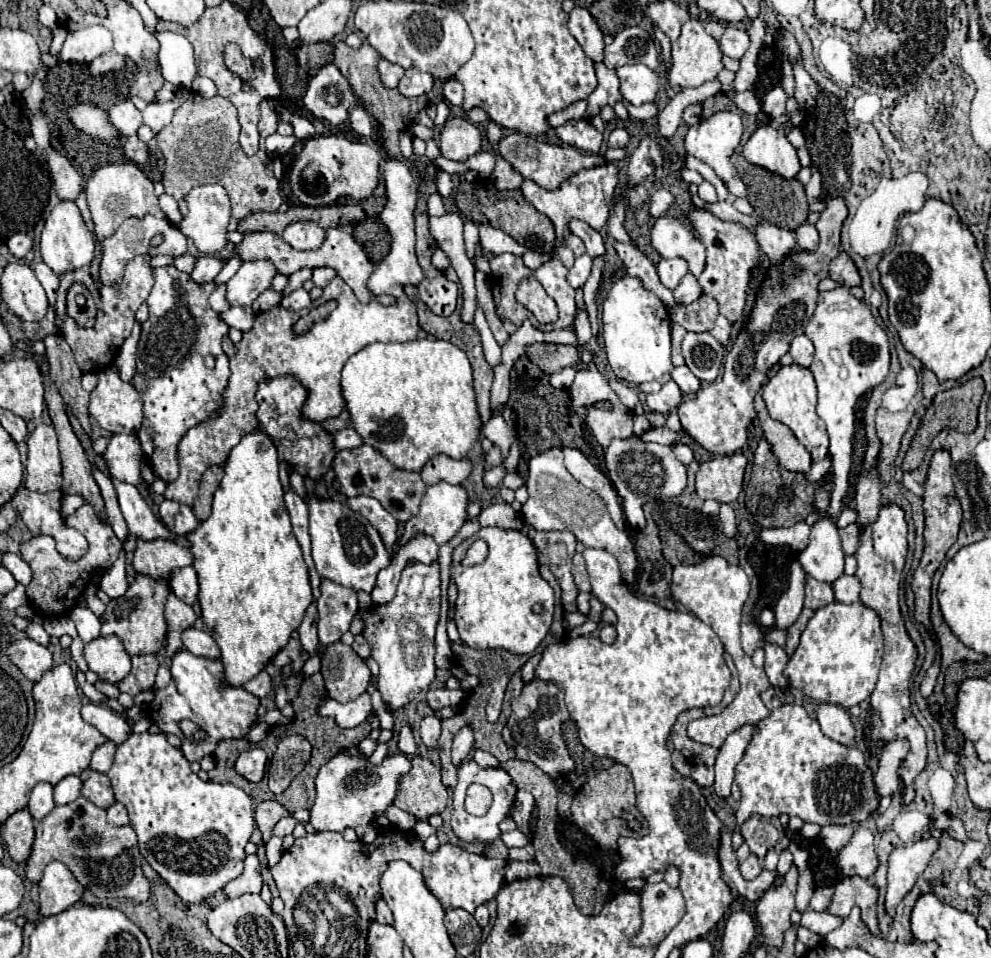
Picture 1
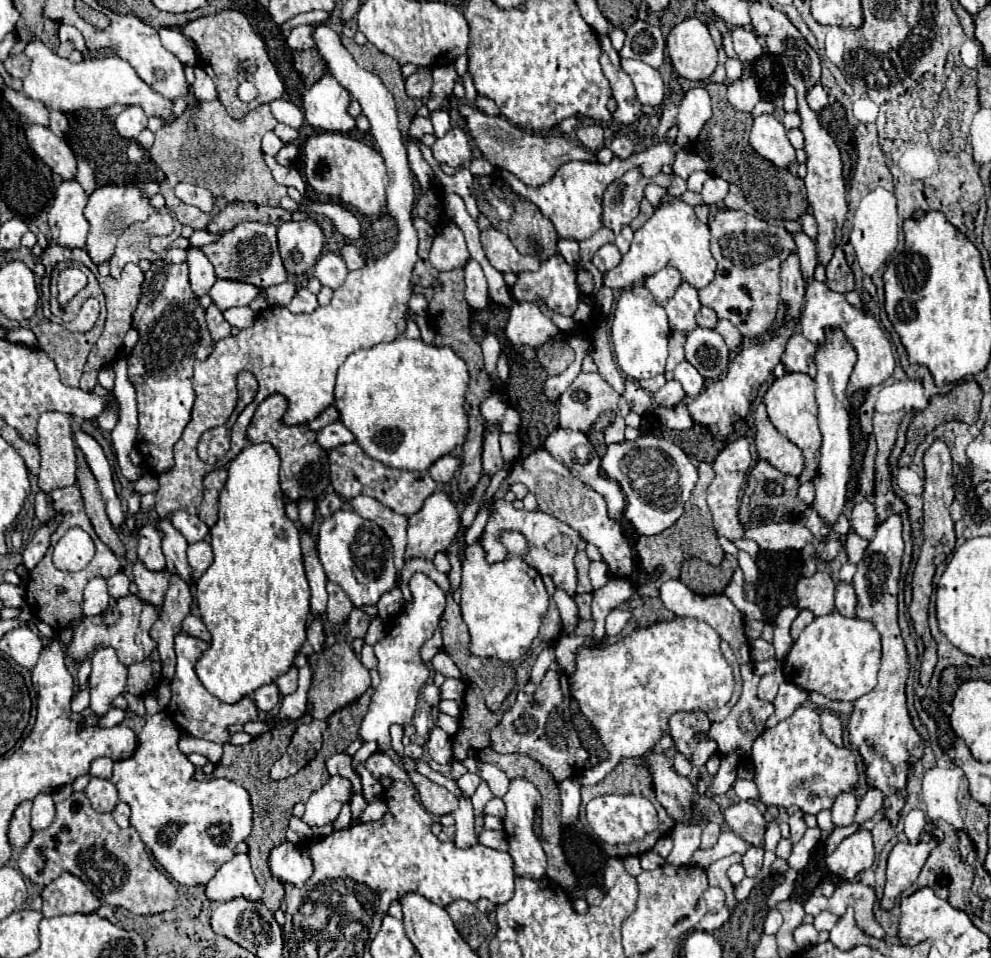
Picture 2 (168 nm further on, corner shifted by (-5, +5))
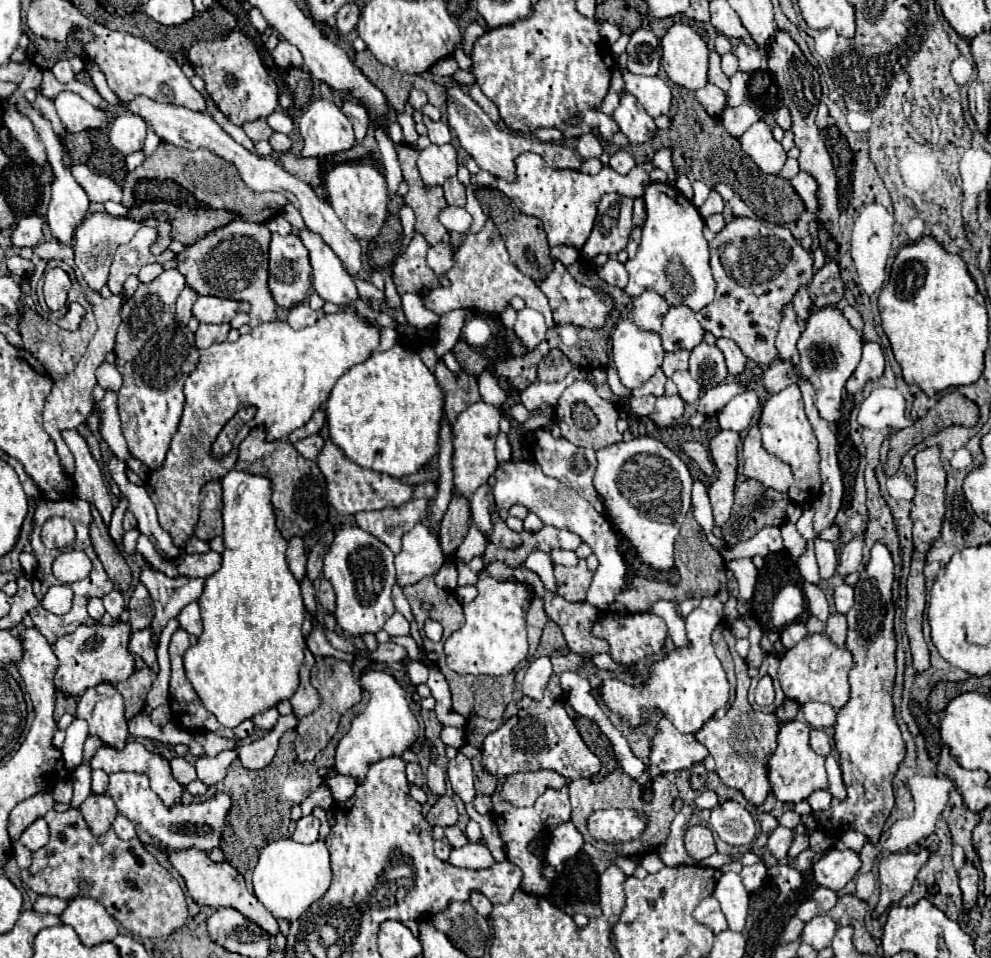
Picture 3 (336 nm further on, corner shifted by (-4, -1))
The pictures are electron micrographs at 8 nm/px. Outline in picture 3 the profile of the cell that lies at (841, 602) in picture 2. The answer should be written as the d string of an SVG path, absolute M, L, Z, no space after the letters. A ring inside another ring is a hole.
M834 613L834 615L828 617L828 621L826 621L826 635L830 635L830 639L834 639L834 643L844 645L844 641L846 641L846 631L848 631L846 615Z

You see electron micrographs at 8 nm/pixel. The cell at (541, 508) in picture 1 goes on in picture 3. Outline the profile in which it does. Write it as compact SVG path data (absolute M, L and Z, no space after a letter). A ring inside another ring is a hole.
M530 461L500 463L494 473L492 493L494 493L494 501L496 501L498 509L510 509L512 505L520 503L528 511L536 513L544 525L568 529L568 531L580 535L582 541L588 543L592 547L594 555L598 557L598 569L594 573L586 601L592 603L594 607L598 607L600 611L604 611L614 601L614 597L624 587L624 575L626 575L626 565L618 553L618 537L612 529L612 523L604 515L598 515L598 511L594 511L594 507L590 507L590 503L586 503L584 497L580 497L572 487L564 485L562 481L544 475L542 467L538 463L530 463Z

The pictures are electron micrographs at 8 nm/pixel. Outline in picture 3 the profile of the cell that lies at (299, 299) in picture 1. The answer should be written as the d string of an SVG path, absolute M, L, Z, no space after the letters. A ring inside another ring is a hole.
M308 301L300 303L300 305L294 305L288 313L288 325L294 327L294 329L300 329L300 327L306 327L306 325L312 325L314 321L318 319L318 313L314 309L310 309Z

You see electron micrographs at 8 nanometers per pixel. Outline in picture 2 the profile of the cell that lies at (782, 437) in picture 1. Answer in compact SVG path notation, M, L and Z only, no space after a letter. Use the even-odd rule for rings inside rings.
M765 405L755 409L755 447L763 461L769 461L781 473L799 477L803 471L803 455L797 445L787 441L769 421Z

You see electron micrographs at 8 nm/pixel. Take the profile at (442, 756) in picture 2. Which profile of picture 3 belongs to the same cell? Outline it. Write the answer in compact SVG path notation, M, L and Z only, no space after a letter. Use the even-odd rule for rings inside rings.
M430 763L426 771L428 787L434 795L444 795L446 793L446 771L438 763Z

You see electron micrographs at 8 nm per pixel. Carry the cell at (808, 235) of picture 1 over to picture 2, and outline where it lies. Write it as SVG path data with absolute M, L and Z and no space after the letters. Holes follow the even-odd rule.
M801 231L801 233L795 235L795 243L797 243L799 263L801 263L801 269L803 269L803 279L805 279L805 281L811 281L811 279L813 279L813 269L815 269L815 265L817 265L815 241Z

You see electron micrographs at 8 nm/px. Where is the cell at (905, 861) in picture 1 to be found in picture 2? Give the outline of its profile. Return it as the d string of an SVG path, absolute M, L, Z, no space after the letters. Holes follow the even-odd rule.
M937 839L929 843L897 843L887 859L887 883L881 899L881 909L891 909L895 905L897 895L901 895L907 887L917 881L921 867L925 865L929 853L935 849Z

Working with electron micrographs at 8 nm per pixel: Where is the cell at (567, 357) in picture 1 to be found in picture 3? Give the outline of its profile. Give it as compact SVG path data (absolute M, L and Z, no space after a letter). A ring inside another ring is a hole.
M552 349L540 363L538 363L538 381L544 383L554 383L554 381L562 381L570 371L572 371L572 363L570 359L558 351Z

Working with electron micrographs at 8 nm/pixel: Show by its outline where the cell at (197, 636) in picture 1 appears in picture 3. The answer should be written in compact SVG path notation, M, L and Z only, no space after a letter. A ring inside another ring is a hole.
M190 603L186 605L180 615L178 615L178 621L180 621L180 629L184 629L186 633L190 635L196 635L200 637L202 635L202 619L200 619L200 607L198 603Z

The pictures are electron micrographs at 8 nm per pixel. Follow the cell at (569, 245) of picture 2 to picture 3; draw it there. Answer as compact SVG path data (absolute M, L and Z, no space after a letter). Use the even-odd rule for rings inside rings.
M560 245L560 247L552 247L552 249L550 249L550 255L552 255L554 259L558 259L558 261L560 261L564 267L570 267L572 263L576 263L576 261L578 261L580 251L578 251L576 247Z

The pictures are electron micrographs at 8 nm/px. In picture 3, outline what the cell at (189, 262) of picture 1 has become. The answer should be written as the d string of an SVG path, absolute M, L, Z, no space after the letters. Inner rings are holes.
M150 263L150 265L144 265L144 267L140 269L138 279L140 279L142 283L148 283L148 281L156 279L156 277L158 277L162 271L164 271L164 267L162 267L160 263Z

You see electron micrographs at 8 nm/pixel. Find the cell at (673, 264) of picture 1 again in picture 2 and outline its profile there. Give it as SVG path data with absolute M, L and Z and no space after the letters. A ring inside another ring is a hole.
M665 267L659 273L647 277L643 285L655 297L655 301L659 301L659 305L665 305L675 289L681 285L681 275L673 267Z

